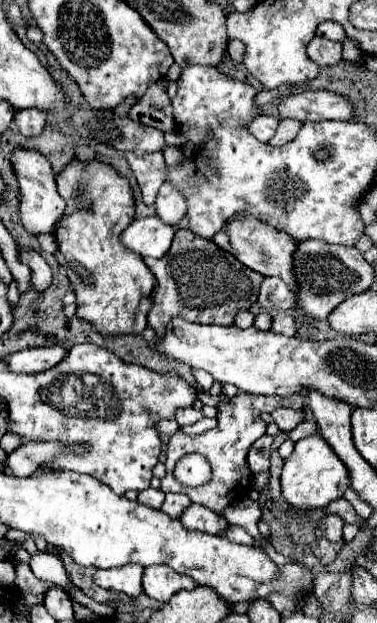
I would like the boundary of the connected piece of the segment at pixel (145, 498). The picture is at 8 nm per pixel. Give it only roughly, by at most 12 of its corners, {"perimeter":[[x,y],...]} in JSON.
{"perimeter":[[144,490],[138,502],[150,508],[160,508],[164,502],[162,490]]}

